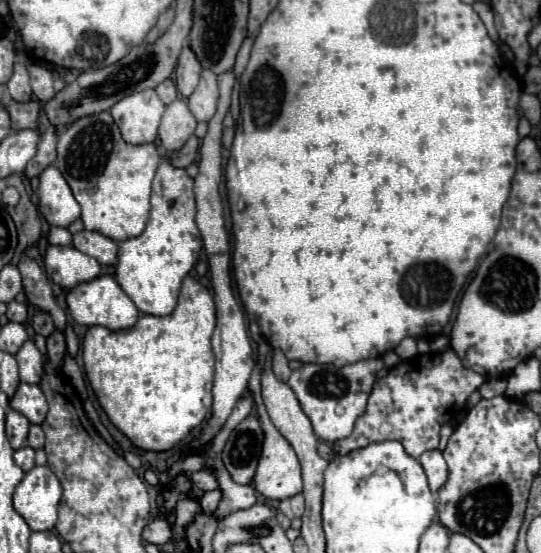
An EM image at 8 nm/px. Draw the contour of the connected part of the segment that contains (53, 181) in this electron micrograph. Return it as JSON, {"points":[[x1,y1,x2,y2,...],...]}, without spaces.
{"points":[[48,166,40,174,40,212,52,226,68,228,80,218,80,204,72,196,70,186,56,166]]}

